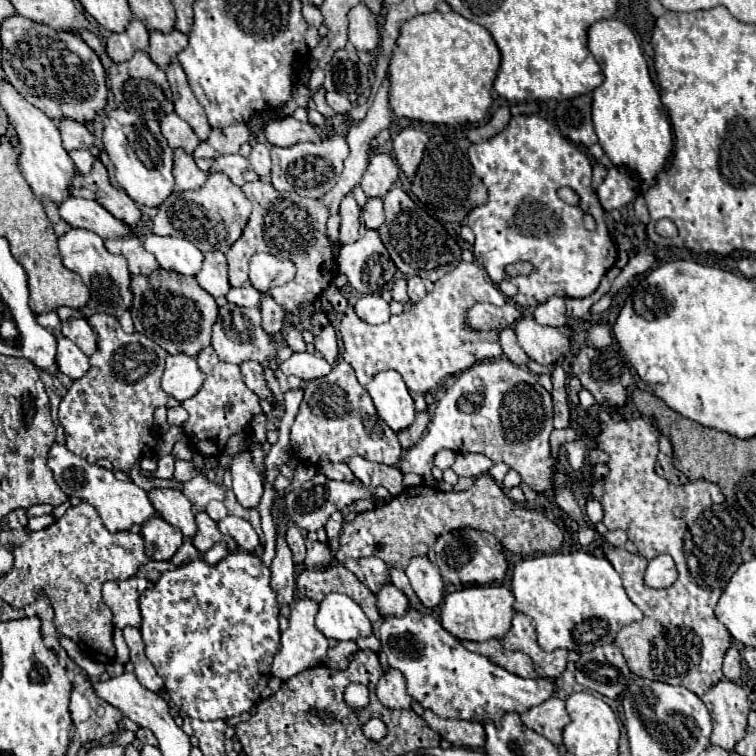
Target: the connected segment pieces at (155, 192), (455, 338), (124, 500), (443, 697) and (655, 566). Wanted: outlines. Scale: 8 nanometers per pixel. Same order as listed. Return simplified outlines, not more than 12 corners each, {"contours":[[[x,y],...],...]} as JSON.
{"contours":[[[110,109],[102,143],[132,201],[174,191],[174,151],[156,121]],[[476,261],[458,263],[386,323],[352,309],[342,357],[366,385],[394,369],[410,393],[502,357],[464,311],[504,305]],[[52,445],[48,467],[108,531],[156,515],[144,489]],[[432,615],[384,617],[408,693],[440,717],[498,723],[556,693],[464,649]],[[658,555],[648,563],[648,587],[670,587],[678,577],[674,559]]]}

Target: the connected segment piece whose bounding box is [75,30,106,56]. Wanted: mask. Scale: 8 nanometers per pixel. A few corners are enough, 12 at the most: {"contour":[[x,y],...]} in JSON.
{"contour":[[77,30],[98,56],[106,50],[101,40],[88,30]]}

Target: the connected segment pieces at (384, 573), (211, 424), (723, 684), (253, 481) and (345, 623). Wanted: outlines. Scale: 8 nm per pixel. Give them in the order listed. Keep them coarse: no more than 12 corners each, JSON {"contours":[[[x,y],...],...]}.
{"contours":[[[378,557],[344,559],[344,565],[372,593],[390,581]],[[212,347],[198,353],[206,379],[182,431],[218,457],[262,409],[238,365]],[[732,681],[702,695],[710,743],[730,751],[746,735],[750,701]],[[248,451],[230,467],[232,491],[242,507],[258,507],[264,491]],[[340,593],[320,601],[324,637],[354,641],[372,633],[360,605]]]}

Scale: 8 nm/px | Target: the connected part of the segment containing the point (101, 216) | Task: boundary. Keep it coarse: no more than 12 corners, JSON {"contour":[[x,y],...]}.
{"contour":[[68,197],[60,217],[102,239],[126,237],[130,227],[92,199]]}

